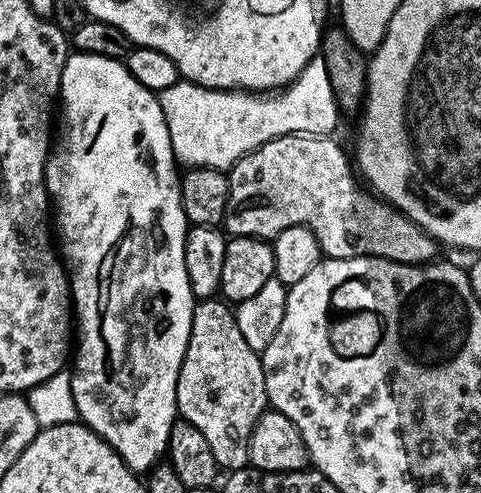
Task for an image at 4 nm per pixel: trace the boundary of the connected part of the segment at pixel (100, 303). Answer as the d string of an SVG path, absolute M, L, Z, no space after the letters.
M82 51L70 54L63 65L59 103L60 106L65 106L65 139L58 138L52 144L45 166L45 188L49 194L52 214L55 216L55 235L59 240L59 254L69 277L71 306L75 312L75 354L71 359L69 376L71 393L75 397L75 409L80 422L103 441L107 441L107 445L111 445L111 449L119 453L119 457L132 471L149 473L162 462L169 445L171 425L173 420L178 418L176 382L179 381L180 366L183 365L184 354L187 352L195 304L185 264L185 233L191 224L185 218L185 210L181 204L179 167L173 157L171 137L167 133L167 121L163 117L160 98L143 85L139 85L139 81L135 81L135 77L122 60L99 57Z

